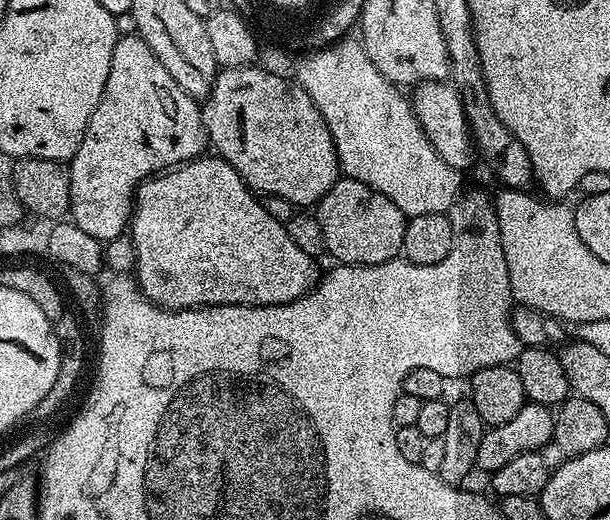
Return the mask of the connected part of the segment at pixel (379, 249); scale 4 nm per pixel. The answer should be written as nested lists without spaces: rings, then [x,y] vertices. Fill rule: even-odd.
[[[338,178],[335,186],[327,190],[325,197],[317,201],[315,215],[319,226],[323,226],[325,251],[330,257],[334,256],[337,264],[378,264],[394,259],[401,252],[407,217],[403,214],[403,210],[399,210],[399,206],[395,206],[395,202],[391,202],[391,198],[387,198],[387,194],[371,190],[371,186],[363,182]]]

